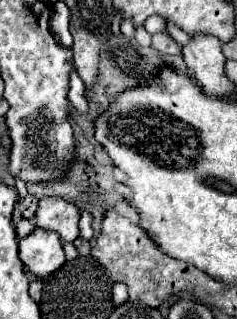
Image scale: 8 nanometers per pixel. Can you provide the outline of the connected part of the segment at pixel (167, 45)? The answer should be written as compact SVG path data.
M155 34L151 46L161 54L181 54L181 46L175 44L171 38L167 38L165 34Z

